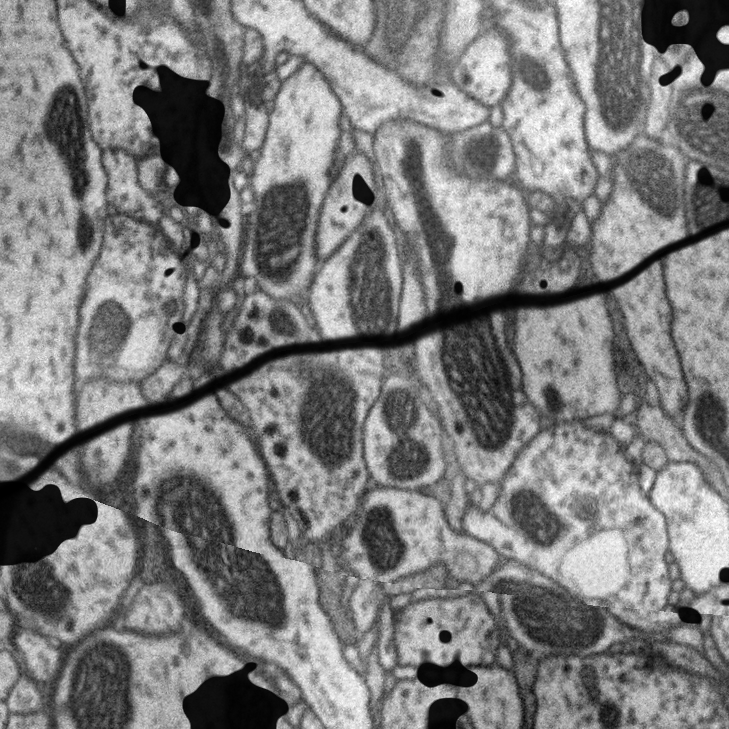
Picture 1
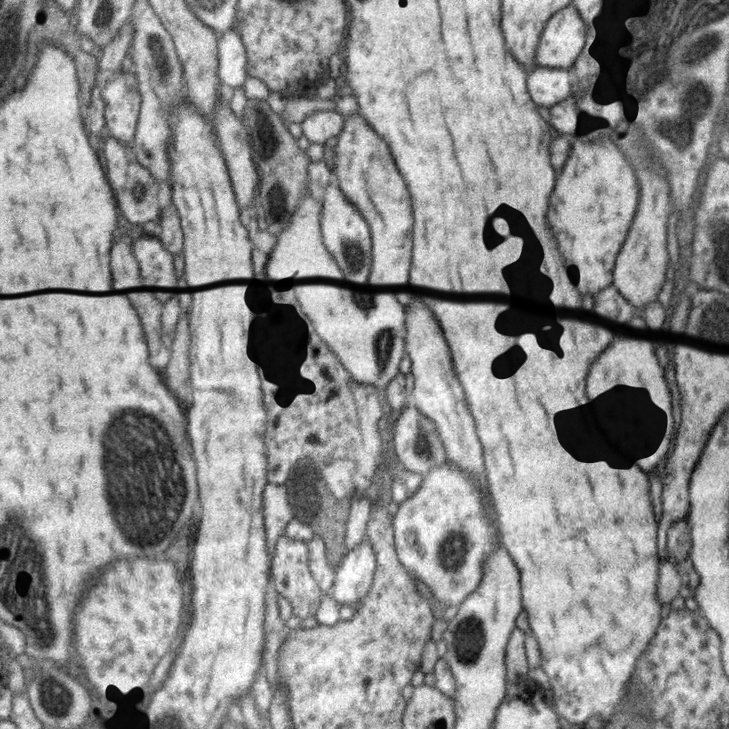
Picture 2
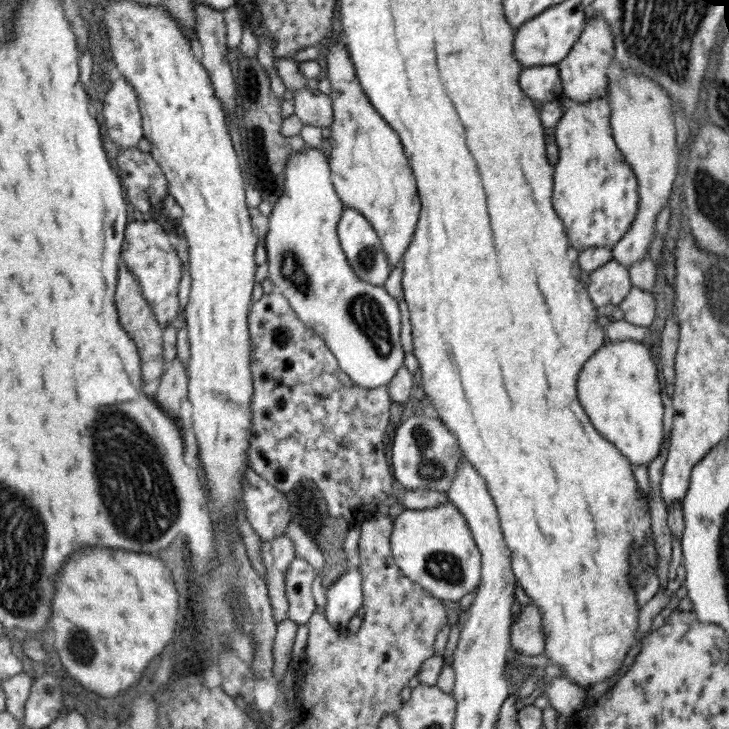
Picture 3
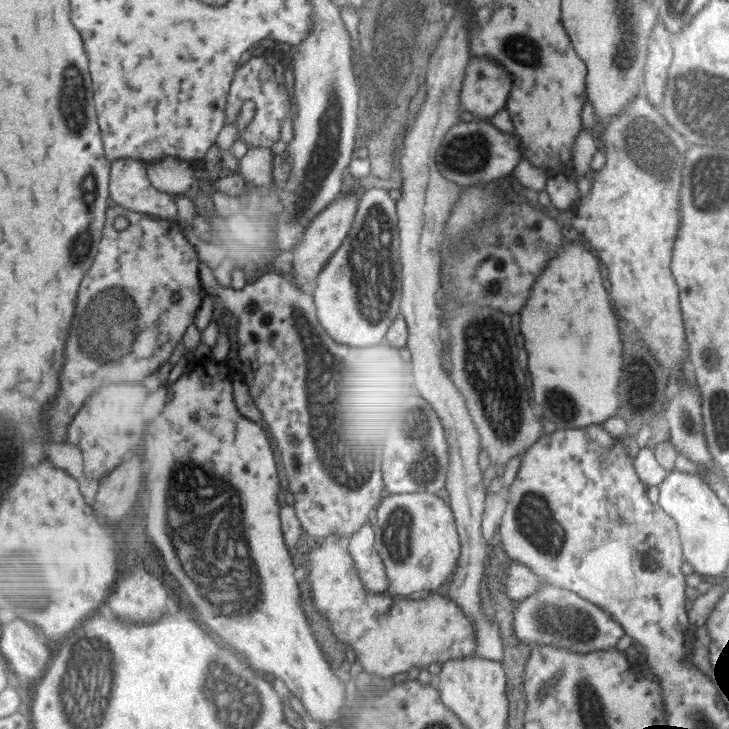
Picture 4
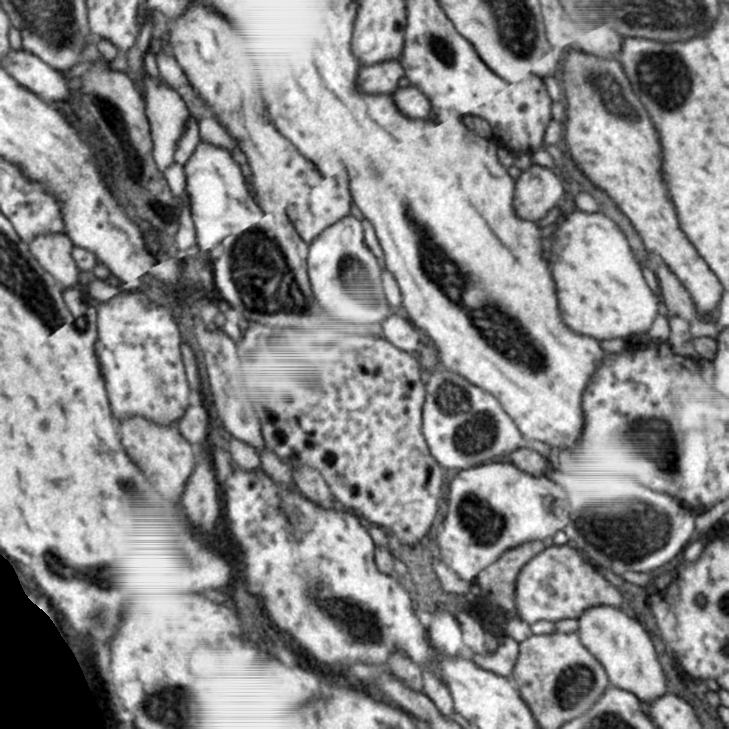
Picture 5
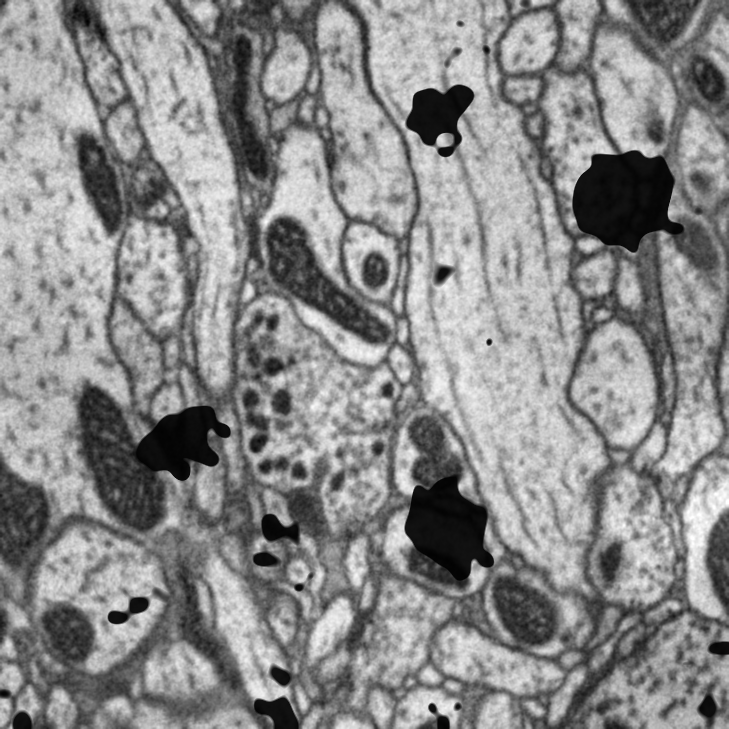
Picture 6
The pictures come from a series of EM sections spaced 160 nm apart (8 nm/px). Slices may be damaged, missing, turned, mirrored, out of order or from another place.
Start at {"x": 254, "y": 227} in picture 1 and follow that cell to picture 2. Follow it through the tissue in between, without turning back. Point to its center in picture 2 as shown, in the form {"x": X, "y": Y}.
{"x": 356, "y": 313}

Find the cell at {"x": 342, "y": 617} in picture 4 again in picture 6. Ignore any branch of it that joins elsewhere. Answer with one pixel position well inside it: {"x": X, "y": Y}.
{"x": 459, "y": 651}

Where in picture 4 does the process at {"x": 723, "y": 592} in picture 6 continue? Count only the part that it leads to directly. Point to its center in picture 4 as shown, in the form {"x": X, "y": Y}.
{"x": 707, "y": 537}

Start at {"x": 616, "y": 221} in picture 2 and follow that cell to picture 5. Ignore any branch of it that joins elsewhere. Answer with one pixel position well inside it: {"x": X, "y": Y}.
{"x": 463, "y": 93}

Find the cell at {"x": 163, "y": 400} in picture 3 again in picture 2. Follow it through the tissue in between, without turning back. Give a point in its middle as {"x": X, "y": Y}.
{"x": 179, "y": 373}

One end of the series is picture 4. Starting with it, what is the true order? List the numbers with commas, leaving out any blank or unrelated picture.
4, 1, 5, 6, 3, 2

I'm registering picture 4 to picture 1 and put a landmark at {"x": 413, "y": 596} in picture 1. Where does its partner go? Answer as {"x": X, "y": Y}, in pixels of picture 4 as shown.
{"x": 403, "y": 600}

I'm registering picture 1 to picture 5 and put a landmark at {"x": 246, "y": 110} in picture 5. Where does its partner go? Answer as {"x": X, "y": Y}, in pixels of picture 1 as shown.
{"x": 347, "y": 83}

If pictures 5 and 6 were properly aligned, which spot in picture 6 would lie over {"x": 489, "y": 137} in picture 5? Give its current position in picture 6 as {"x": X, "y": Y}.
{"x": 551, "y": 199}

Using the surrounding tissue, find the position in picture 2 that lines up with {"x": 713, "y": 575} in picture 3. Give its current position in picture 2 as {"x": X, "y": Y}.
{"x": 713, "y": 569}

